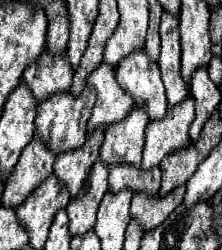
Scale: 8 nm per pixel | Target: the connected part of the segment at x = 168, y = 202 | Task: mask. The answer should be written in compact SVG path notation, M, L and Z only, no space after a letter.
M177 187L165 197L147 197L143 193L133 195L131 219L139 221L143 233L151 233L181 205L183 195L185 195L183 187Z

